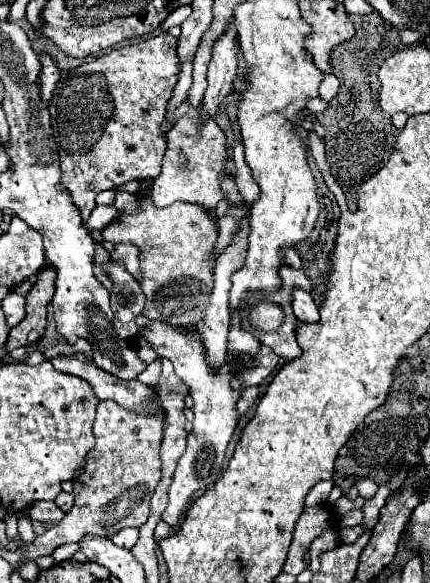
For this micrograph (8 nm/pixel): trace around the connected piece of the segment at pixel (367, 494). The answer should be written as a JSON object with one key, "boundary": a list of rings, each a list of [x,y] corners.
{"boundary":[[[358,479],[354,485],[358,487],[358,491],[360,491],[360,495],[364,499],[372,499],[376,495],[376,491],[378,491],[378,485],[372,479]]]}

